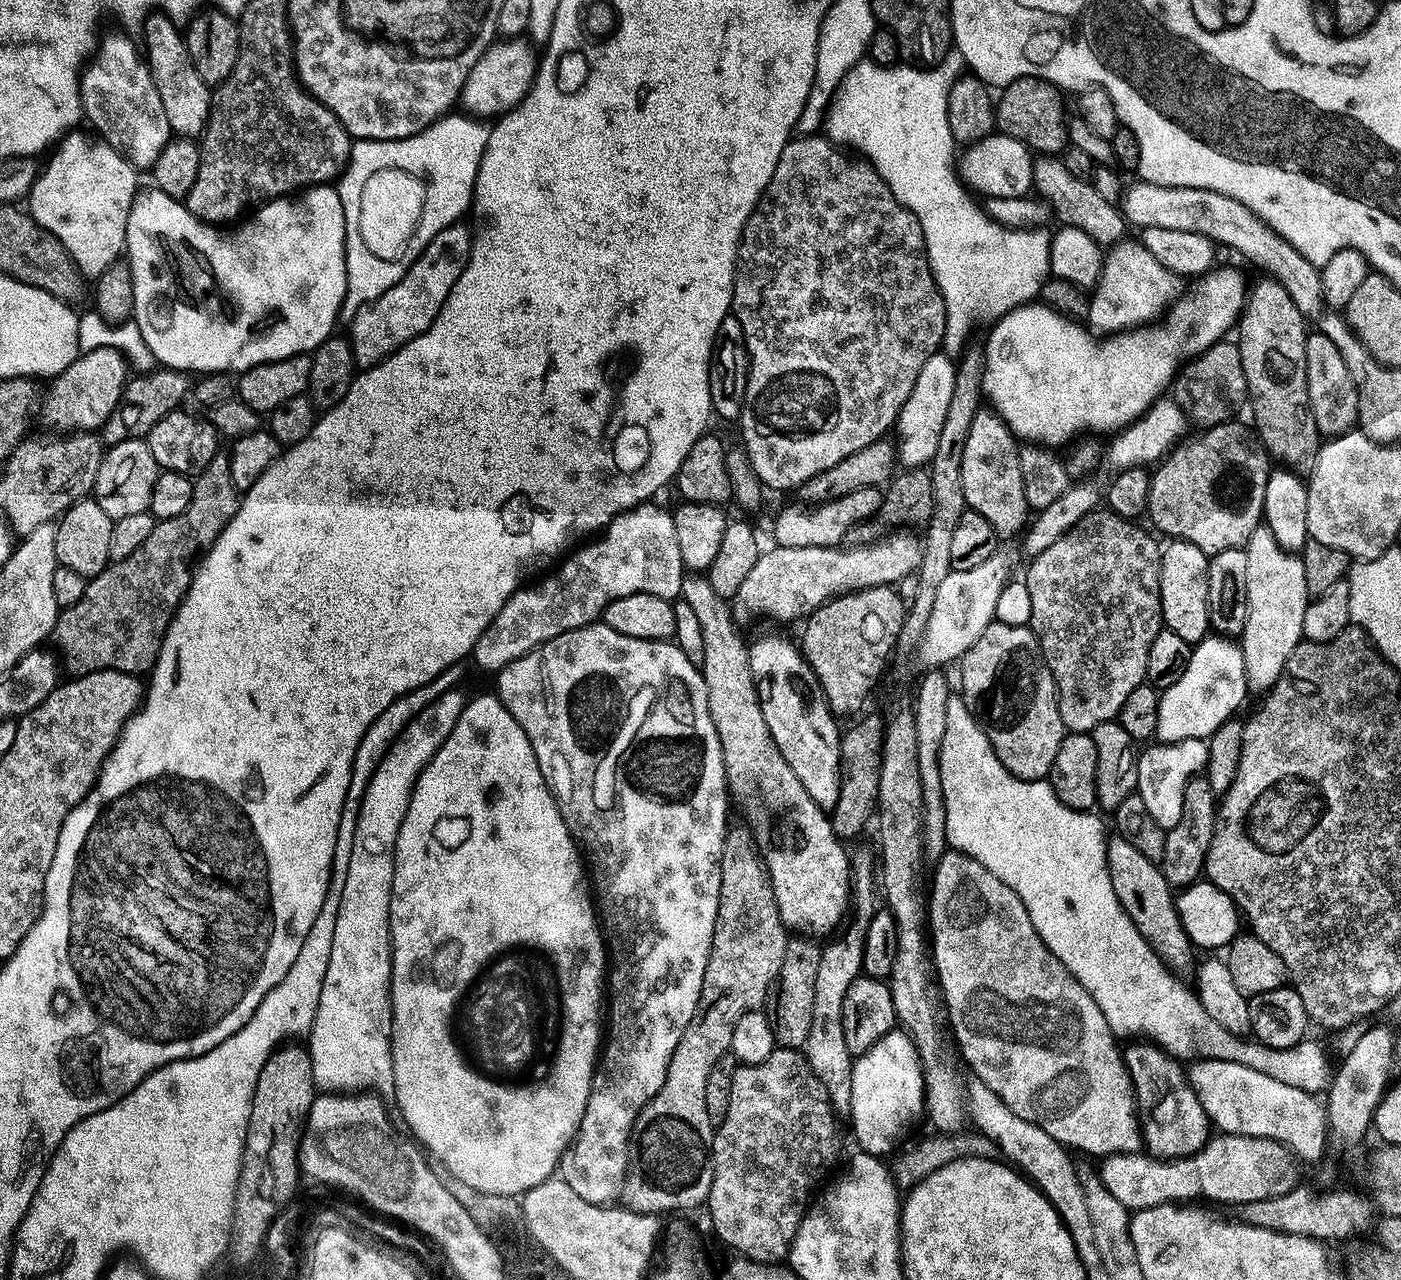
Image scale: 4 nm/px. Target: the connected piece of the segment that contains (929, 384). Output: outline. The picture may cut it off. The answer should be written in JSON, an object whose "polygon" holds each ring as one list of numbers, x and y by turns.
{"polygon":[[947,354,931,356,918,374,918,386,906,402,898,421,898,460,905,469,927,469,938,451,942,430,945,429,950,402,953,401,957,365]]}

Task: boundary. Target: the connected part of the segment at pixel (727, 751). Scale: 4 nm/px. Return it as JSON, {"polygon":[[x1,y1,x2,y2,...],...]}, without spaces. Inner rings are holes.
{"polygon":[[692,574,687,577,684,581,684,590,682,593,682,600,689,604,690,608,694,610,695,617,698,618,699,625,702,626,703,633,703,645,705,647,705,662,702,667,704,674,704,681,706,682,706,690,708,691,708,701,710,702,710,714,714,718,714,726,718,730,718,738,722,742,724,747,724,765,726,766,726,774,728,775,728,787,730,789,730,796,733,801,736,800,744,807,744,816,746,819,747,827,751,828,757,845,761,849,762,859,768,869,768,881,772,884,774,890,774,898,778,902,778,910,780,911,780,917,784,923,785,928,791,930,796,934,803,934,808,938,819,938,818,936,831,937,836,927,844,920,844,915,849,915,850,912,850,901,853,899,852,894,852,862,850,859,849,849,842,843,841,839,836,836,832,829,832,821,829,813,822,811,820,807,814,802,814,798,810,798,810,794,806,794,806,786,802,786,802,782,798,782,798,778,794,774,794,770,790,770,790,766,786,766,786,762,782,758,782,754,776,745,772,742,772,735,770,730,766,726,766,718,762,714,762,706,760,705,760,699,758,698,758,690,756,689,756,683,754,682,754,674,750,670,750,662,748,661,748,649,749,647,744,644,740,638,739,632,736,630,736,622,732,618,734,617,734,608,729,601,718,598,718,593,714,591,714,586,710,586,710,582,707,578,700,574],[783,808,796,808,792,812,792,825,788,828,788,836,780,836,780,811]]}

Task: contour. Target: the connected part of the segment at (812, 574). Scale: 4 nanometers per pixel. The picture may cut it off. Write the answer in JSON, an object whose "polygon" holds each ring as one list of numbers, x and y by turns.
{"polygon":[[908,530,893,531,871,543,867,547,845,548,781,548,773,547,773,552,765,551,760,557,758,566,750,573,750,578,738,590,734,601,737,613,745,612,748,616,769,616,772,620,781,620,788,624,791,620,803,621,813,614,819,613,820,607,829,604,838,596,846,596,849,592,865,592,867,588,887,588,900,586,907,576,915,577,923,562,924,545,921,537]]}

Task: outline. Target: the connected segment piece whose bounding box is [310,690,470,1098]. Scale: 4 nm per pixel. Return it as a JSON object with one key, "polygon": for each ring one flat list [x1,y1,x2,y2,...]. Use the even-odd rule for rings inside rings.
{"polygon":[[449,690,441,700,422,710,416,720,410,721,382,758,360,803,354,844,346,857,348,869,340,888,330,970,326,970,322,1002,310,1033,314,1078,321,1093,352,1094,364,1089,375,1090,384,1098,395,1097,390,902,398,834,402,822,406,822,418,778,450,734,454,734,454,726,458,726,458,718,462,718,468,703,469,697,464,697,460,690]]}

